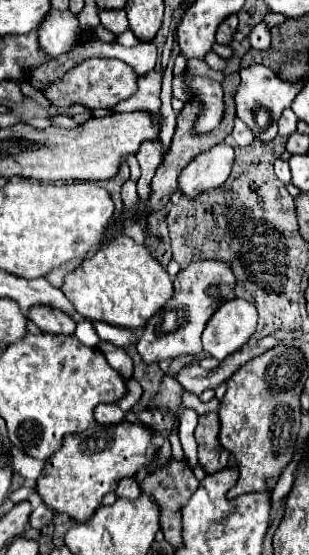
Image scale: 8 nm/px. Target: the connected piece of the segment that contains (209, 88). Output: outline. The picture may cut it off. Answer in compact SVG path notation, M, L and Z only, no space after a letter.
M189 77L187 83L193 89L195 97L203 103L203 111L199 115L199 121L195 123L197 133L209 133L219 125L223 117L223 89L217 81L203 77Z

